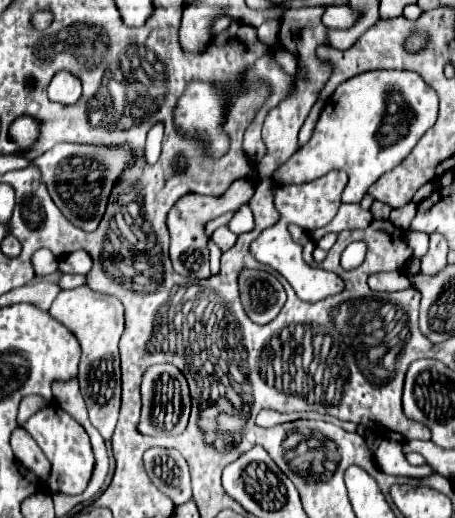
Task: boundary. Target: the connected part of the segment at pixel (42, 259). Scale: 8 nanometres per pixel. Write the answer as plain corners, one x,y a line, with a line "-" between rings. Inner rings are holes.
38,249
32,255
32,259
34,259
34,271
40,277
50,275
50,273
54,273
58,269
58,257
54,257
54,253
48,251
48,249

